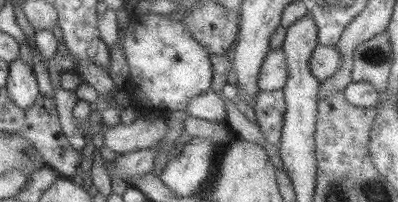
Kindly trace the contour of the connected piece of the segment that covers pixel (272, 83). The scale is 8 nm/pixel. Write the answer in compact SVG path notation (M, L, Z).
M269 48L257 74L257 88L259 90L282 90L287 80L287 64L285 54L281 48Z

